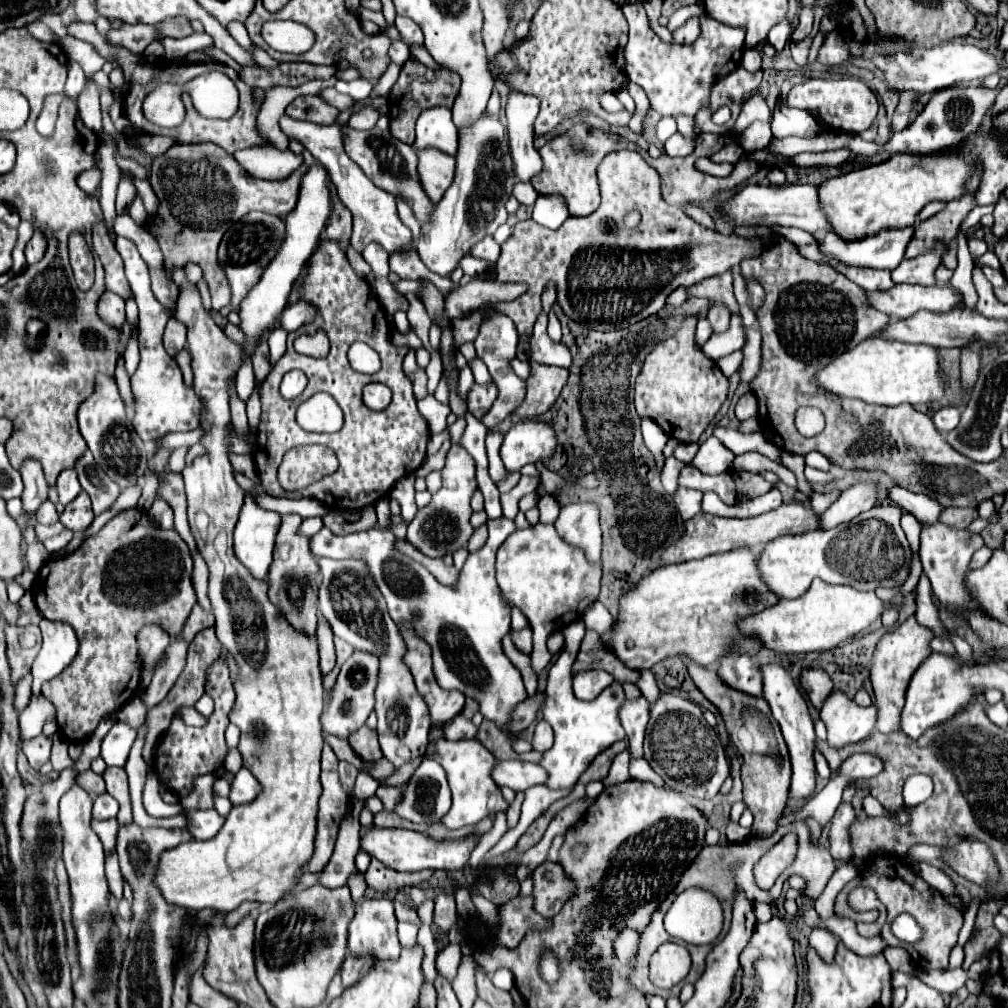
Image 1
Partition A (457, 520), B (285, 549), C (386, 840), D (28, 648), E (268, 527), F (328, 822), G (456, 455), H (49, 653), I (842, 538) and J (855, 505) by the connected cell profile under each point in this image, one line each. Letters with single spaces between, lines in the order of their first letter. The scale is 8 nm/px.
A G
B
C
D
E
F
H
I
J

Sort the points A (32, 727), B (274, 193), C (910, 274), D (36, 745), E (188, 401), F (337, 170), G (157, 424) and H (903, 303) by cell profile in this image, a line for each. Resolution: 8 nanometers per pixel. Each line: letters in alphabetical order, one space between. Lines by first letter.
A
B
C
D
E G
F
H

